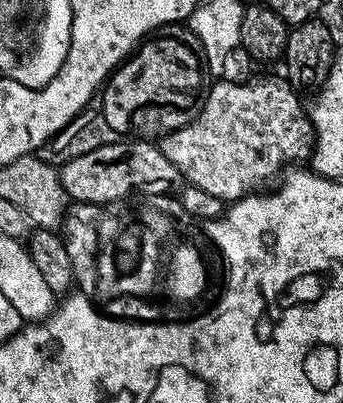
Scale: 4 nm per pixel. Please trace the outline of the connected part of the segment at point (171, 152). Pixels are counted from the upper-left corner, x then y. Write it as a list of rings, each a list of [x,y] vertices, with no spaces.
[[[280,77],[280,79],[258,79],[255,81],[255,83],[220,83],[220,82],[224,82],[224,81],[215,82],[218,84],[216,84],[215,87],[213,84],[213,86],[211,86],[209,90],[207,90],[206,103],[200,109],[200,113],[197,115],[197,117],[192,119],[188,125],[184,125],[180,129],[176,129],[175,131],[165,132],[165,134],[161,136],[160,146],[162,152],[164,153],[164,157],[168,157],[168,161],[172,161],[172,165],[176,165],[176,169],[179,171],[179,173],[181,173],[183,180],[185,180],[185,182],[189,184],[189,186],[205,189],[208,193],[213,193],[215,197],[220,197],[223,201],[223,204],[229,205],[234,203],[238,199],[242,199],[243,197],[245,197],[245,195],[253,195],[255,193],[261,192],[263,188],[267,186],[267,184],[265,185],[265,183],[268,182],[269,179],[273,177],[273,175],[279,174],[278,176],[281,176],[283,174],[284,168],[287,165],[305,164],[307,160],[309,160],[310,156],[314,154],[314,126],[312,125],[312,121],[310,120],[310,116],[308,114],[307,108],[305,106],[302,108],[302,103],[300,100],[298,100],[298,97],[300,97],[299,92],[291,87],[286,77]]]

